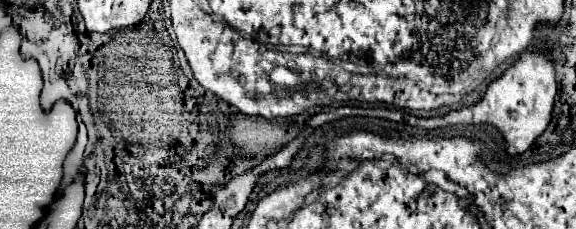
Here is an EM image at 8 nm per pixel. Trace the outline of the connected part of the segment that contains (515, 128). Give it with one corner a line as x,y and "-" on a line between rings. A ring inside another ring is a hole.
542,48
538,52
524,52
502,76
498,76
496,80
488,84
488,88
484,90
484,96
472,106
462,106
460,110
450,110
442,116
432,116
432,118
420,118
420,116
406,114
406,120
412,126
426,128
426,130
440,128
440,126
452,126
452,124
488,122
488,124
494,124
502,132
508,154
522,154
546,130
552,118
556,90
558,90
556,70
550,58
550,48

